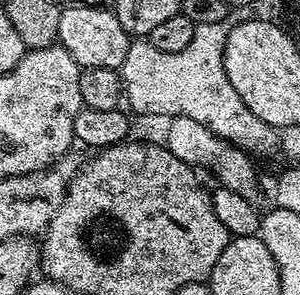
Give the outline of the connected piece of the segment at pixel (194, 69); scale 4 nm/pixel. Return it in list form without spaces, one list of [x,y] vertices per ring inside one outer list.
[[[227,23],[198,25],[193,41],[181,53],[161,53],[146,41],[132,42],[121,68],[125,103],[139,115],[167,115],[166,117],[191,117],[201,121],[205,129],[244,149],[259,146],[263,151],[275,151],[279,146],[279,132],[265,125],[261,117],[245,106],[245,101],[225,77],[225,41],[229,30]]]

